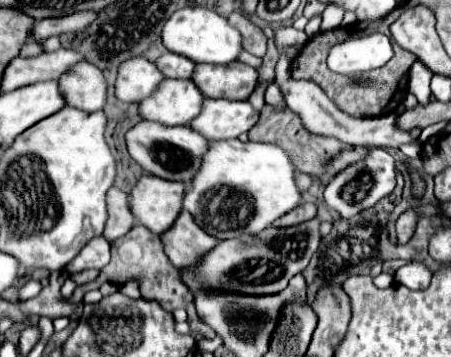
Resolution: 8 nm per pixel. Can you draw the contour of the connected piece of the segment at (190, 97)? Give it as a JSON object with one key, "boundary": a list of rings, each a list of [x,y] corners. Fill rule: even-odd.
{"boundary":[[[165,79],[161,87],[139,105],[139,113],[147,121],[161,125],[189,125],[203,107],[205,95],[189,79]]]}

